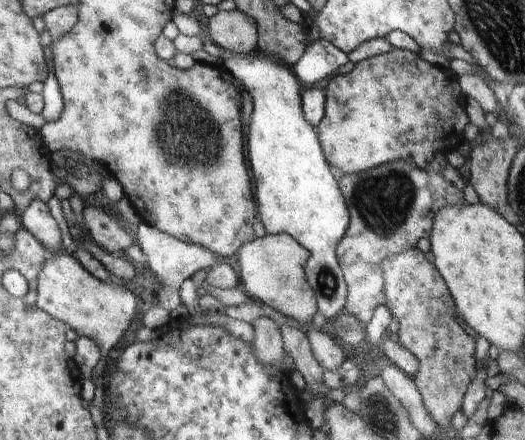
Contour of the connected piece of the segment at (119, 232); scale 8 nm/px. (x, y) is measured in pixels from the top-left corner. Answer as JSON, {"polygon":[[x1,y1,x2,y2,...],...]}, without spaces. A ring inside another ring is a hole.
{"polygon":[[86,204,82,213,84,225,82,232,89,239,110,254,125,255,125,250,137,244,135,236,123,229,114,216,103,209]]}

